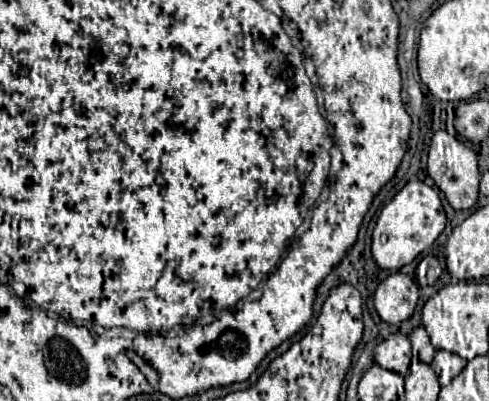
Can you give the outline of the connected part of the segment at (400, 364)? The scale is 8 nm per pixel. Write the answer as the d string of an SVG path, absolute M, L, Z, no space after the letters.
M392 334L390 338L382 340L376 350L376 362L386 368L386 370L392 370L400 376L406 374L408 370L408 364L410 364L410 358L412 358L412 352L410 352L410 340L404 336L404 334Z

